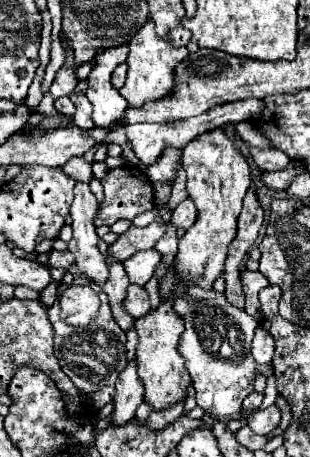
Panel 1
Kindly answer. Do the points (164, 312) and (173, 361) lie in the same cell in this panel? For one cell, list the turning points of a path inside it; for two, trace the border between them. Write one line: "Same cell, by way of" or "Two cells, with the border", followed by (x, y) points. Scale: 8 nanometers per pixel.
Same cell, by way of (166, 337)

